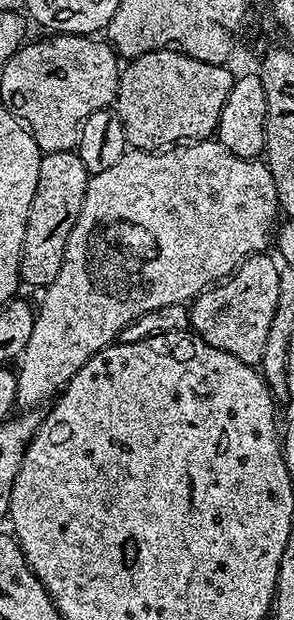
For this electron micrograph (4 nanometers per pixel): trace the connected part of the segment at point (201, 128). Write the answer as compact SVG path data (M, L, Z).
M166 49L152 50L140 57L131 58L121 68L120 86L114 102L115 111L122 123L125 142L132 149L160 151L177 143L191 143L211 138L215 134L222 107L226 105L226 95L230 95L230 87L234 80L234 73L228 68L227 64L211 65Z

